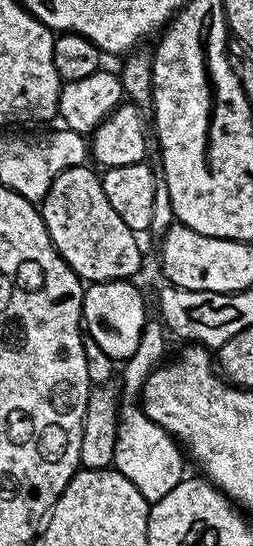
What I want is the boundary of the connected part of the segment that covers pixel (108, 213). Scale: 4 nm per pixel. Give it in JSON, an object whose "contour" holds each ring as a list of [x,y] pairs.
{"contour":[[[85,164],[82,166],[67,167],[67,169],[59,172],[59,174],[55,176],[50,190],[47,192],[45,198],[39,202],[41,219],[45,221],[45,231],[49,234],[49,238],[53,241],[53,246],[57,249],[57,253],[60,254],[61,259],[86,283],[132,279],[134,277],[132,274],[137,274],[141,270],[141,246],[137,243],[138,235],[131,228],[127,228],[127,224],[123,224],[123,220],[119,220],[119,212],[115,212],[115,208],[111,208],[111,203],[109,203],[107,196],[103,192],[98,171],[96,169],[93,169],[94,171],[88,170],[88,168],[89,166]]]}

